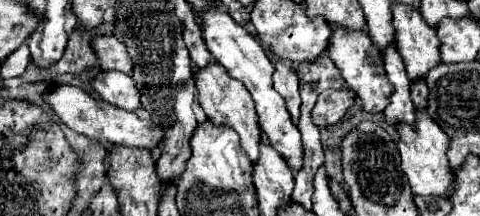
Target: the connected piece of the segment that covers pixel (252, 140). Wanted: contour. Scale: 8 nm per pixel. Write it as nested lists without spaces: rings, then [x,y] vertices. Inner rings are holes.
[[[212,64],[206,66],[204,70],[198,72],[196,76],[196,90],[198,90],[198,102],[202,106],[202,110],[206,112],[206,116],[212,120],[212,124],[216,126],[230,126],[240,134],[240,144],[244,148],[244,152],[248,154],[248,158],[252,162],[256,162],[256,158],[260,158],[260,142],[262,142],[262,130],[260,124],[256,122],[256,110],[254,110],[254,100],[250,98],[248,90],[236,82],[234,78],[228,76],[228,72],[224,70],[224,66],[220,64]]]

